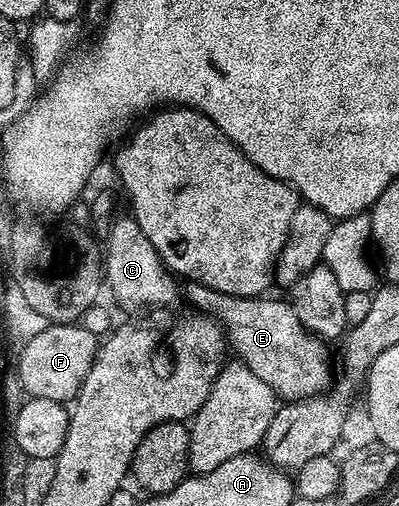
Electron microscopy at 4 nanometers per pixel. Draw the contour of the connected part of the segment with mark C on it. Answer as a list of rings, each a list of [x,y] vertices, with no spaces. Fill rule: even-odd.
[[[124,212],[112,219],[102,270],[106,275],[107,287],[116,295],[117,303],[124,305],[125,302],[128,306],[168,306],[178,298],[177,279],[158,256],[154,244],[146,240],[146,232],[138,228],[131,213]]]

